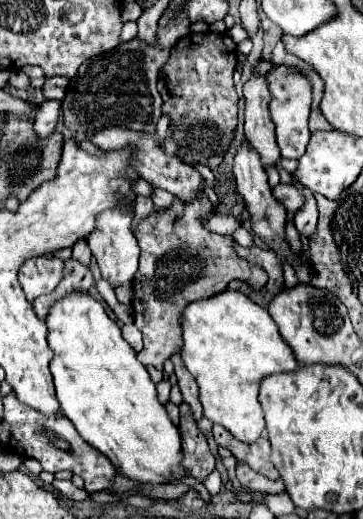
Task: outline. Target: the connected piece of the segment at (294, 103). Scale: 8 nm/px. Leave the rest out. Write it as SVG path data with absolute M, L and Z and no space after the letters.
M286 65L274 67L272 71L268 71L266 77L272 93L270 113L276 125L276 137L278 137L278 147L282 151L282 157L300 159L300 155L304 155L306 145L310 141L310 131L308 131L308 115L310 115L310 103L312 103L310 83L302 75L292 75L292 67L286 67Z

